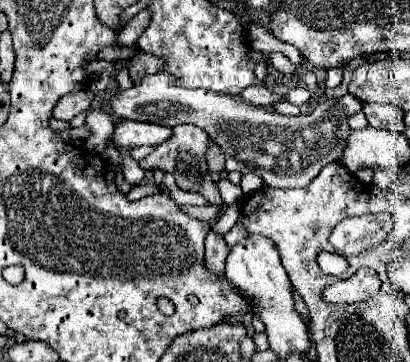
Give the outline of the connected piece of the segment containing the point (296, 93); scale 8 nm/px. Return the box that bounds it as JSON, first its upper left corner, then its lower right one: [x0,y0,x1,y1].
[286,86,310,106]

